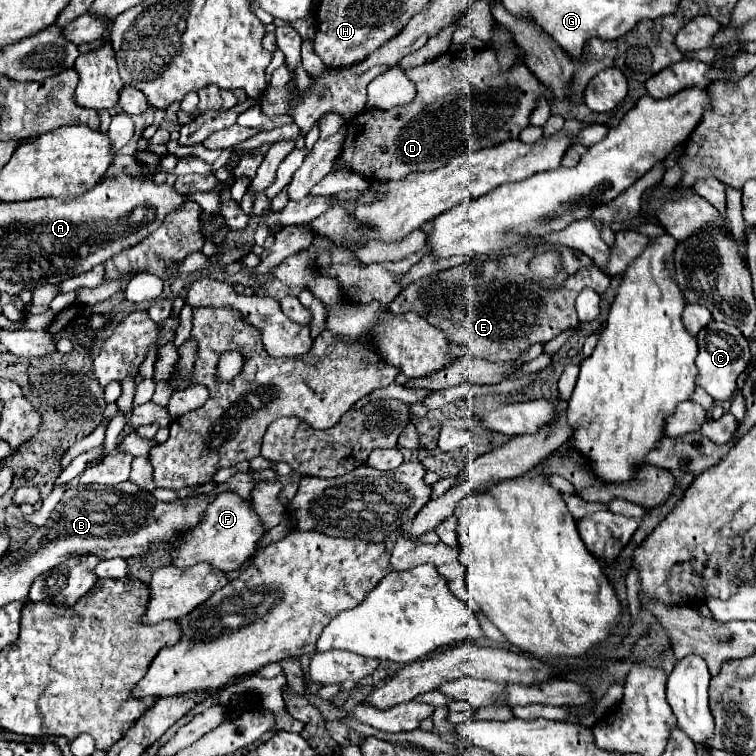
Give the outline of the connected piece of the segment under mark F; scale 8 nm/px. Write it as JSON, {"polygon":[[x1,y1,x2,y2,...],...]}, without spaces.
{"polygon":[[223,492,209,504,205,518,193,530,181,536,179,542,173,544,173,564,193,566,197,562,209,562,215,570,229,574,255,554,257,542,263,532,263,522,253,510,253,506,237,494]]}

